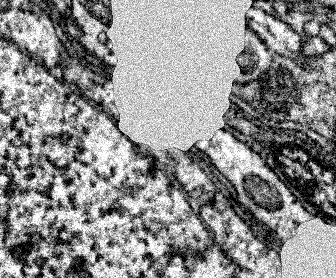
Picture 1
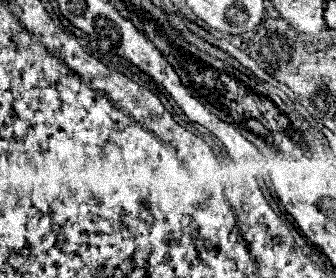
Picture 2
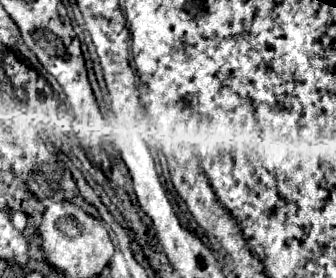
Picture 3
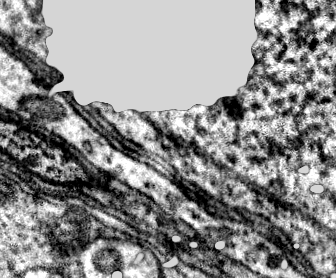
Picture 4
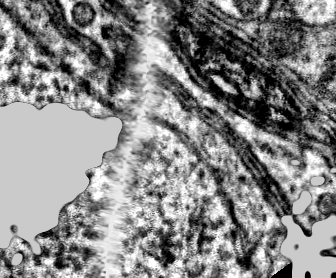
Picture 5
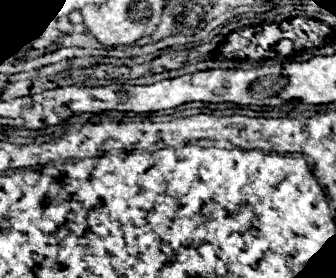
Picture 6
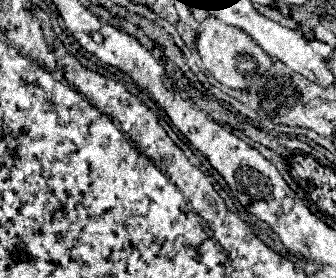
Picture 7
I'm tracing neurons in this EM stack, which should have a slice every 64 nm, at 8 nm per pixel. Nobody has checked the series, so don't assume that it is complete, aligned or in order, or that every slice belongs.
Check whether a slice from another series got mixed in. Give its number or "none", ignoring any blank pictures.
none

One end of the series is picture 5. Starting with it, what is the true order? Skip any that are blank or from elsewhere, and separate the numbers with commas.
5, 2, 3, 4, 6, 1, 7

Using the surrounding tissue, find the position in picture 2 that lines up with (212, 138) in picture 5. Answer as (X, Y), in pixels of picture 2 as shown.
(201, 148)

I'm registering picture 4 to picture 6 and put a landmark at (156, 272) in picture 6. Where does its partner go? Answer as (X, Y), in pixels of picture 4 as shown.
(264, 47)

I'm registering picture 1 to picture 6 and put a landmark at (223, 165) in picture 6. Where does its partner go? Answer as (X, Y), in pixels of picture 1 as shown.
(181, 217)

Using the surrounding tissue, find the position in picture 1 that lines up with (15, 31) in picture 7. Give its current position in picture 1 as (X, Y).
(17, 32)

